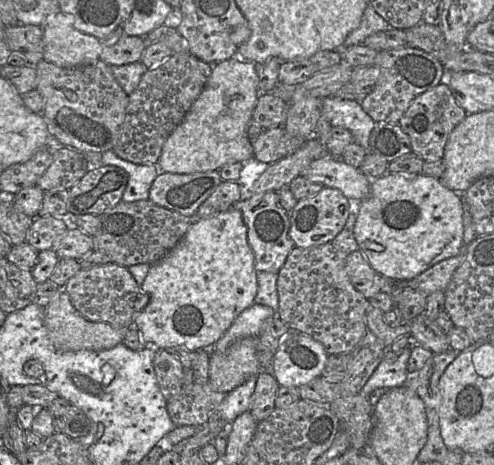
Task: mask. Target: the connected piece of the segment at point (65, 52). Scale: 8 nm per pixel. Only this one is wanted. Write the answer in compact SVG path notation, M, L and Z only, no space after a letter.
M57 11L43 24L43 59L61 68L93 64L100 59L101 45L97 38L84 34L73 27L73 18Z

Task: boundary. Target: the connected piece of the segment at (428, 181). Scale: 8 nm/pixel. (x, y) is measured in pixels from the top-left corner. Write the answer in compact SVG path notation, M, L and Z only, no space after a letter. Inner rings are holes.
M409 172L386 173L371 180L370 193L361 201L354 237L375 272L393 281L408 281L436 263L454 257L463 244L463 203L456 193L432 176Z

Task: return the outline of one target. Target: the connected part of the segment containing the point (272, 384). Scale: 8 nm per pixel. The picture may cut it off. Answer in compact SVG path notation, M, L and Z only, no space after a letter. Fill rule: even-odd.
M261 371L256 376L254 392L250 400L250 412L259 423L267 418L275 407L279 384L271 371Z

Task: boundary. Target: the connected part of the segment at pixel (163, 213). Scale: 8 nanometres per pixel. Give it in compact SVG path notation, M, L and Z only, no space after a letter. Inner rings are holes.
M149 199L134 202L120 201L99 218L100 228L92 237L93 250L107 254L111 263L124 267L157 262L176 246L192 224L192 218L156 205Z

